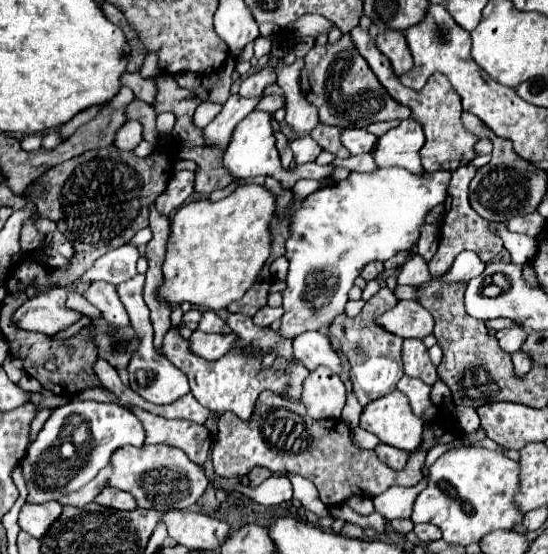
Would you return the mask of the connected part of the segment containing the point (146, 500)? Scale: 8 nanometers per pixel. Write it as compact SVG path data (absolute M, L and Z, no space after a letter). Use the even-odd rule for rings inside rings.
M124 445L112 453L110 463L104 469L100 469L100 473L90 483L86 483L80 491L64 495L60 503L72 505L72 507L84 507L86 503L94 501L94 497L108 485L112 489L132 493L138 507L142 509L182 511L194 505L202 497L202 493L208 487L208 479L204 475L204 469L196 467L196 463L192 463L180 449L150 447L150 445L144 445L144 447Z

